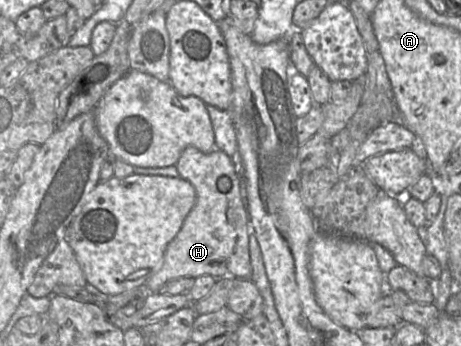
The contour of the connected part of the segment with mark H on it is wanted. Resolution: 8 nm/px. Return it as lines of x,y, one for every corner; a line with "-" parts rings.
190,146
183,150
175,167
180,177
194,186
196,203
177,235
167,245
156,273
145,283
149,293
157,293
165,283
179,277
197,278
211,275
215,278
230,276
251,280
252,266
249,252
251,228
243,201
241,179
232,156
219,149
206,154

